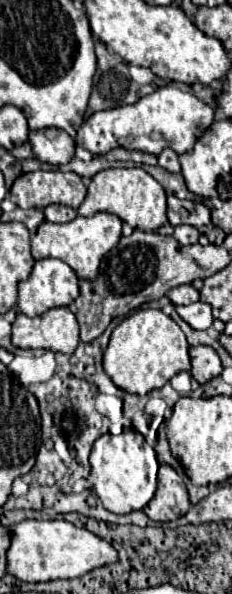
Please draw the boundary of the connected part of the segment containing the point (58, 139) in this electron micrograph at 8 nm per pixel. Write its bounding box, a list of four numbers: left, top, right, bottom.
[30,127,74,165]

